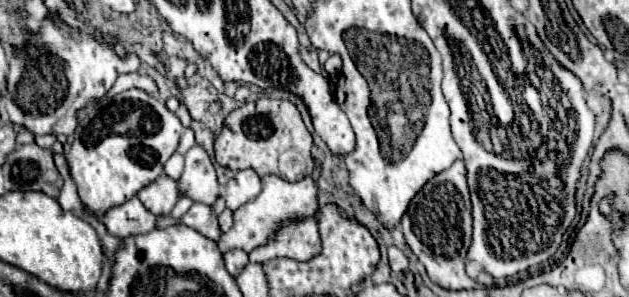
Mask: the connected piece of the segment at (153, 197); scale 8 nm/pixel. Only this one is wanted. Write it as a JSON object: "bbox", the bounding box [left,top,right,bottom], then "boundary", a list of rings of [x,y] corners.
{"bbox":[139,174,179,216],"boundary":[[[161,174],[153,184],[149,184],[147,188],[143,188],[139,192],[139,200],[153,214],[157,214],[157,216],[159,214],[167,214],[167,212],[171,212],[171,208],[179,200],[177,184],[169,176]]]}

